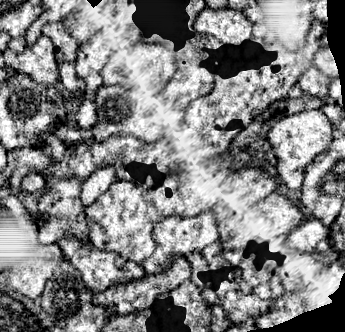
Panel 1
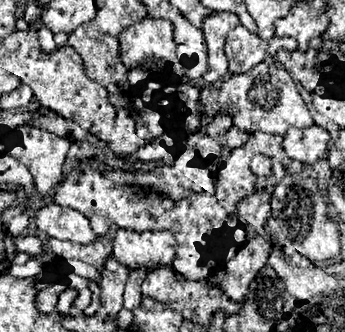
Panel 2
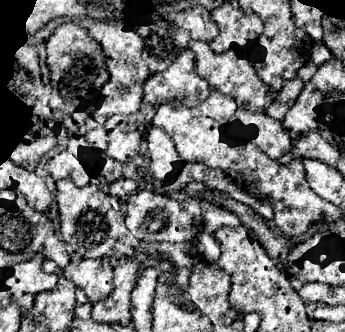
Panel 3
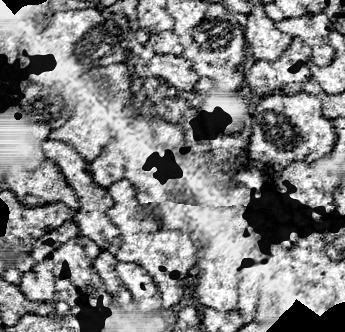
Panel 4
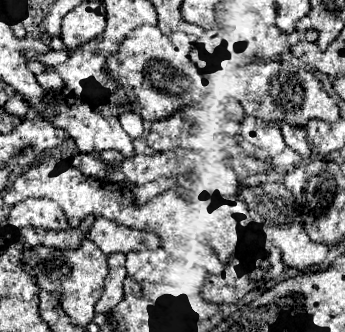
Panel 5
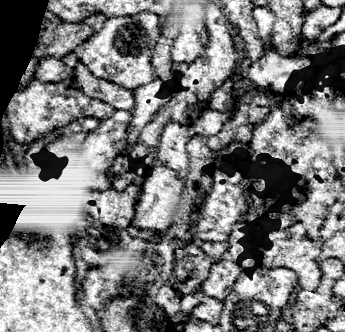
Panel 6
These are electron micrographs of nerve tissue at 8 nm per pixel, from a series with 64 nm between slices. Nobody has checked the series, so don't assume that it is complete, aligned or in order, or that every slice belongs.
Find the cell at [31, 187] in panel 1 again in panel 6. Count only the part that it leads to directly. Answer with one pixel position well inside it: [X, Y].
[221, 276]

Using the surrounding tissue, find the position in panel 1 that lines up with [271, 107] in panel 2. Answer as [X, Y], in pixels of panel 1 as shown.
[17, 117]

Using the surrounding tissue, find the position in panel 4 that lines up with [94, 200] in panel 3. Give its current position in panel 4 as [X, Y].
[184, 37]

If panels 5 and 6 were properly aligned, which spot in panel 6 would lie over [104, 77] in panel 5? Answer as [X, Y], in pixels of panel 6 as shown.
[300, 139]

